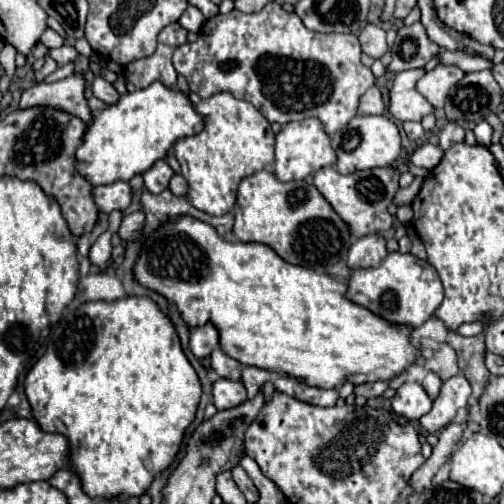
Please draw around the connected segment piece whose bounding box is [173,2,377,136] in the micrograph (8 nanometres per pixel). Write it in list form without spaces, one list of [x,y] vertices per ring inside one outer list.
[[[269,2],[263,10],[253,14],[231,10],[229,14],[209,18],[195,42],[187,42],[173,52],[173,66],[187,78],[191,92],[199,94],[199,98],[229,92],[239,100],[251,102],[269,122],[279,124],[315,116],[323,122],[329,136],[357,116],[359,98],[377,82],[371,68],[361,64],[361,46],[357,36],[311,32],[295,12],[285,12],[275,2]]]

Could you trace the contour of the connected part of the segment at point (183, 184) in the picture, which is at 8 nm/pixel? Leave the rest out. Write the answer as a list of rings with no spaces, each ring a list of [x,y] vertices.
[[[175,174],[173,180],[171,180],[169,190],[171,190],[175,196],[187,196],[187,180],[185,180],[181,174]]]

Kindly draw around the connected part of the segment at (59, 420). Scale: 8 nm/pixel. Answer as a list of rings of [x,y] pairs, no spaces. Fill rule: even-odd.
[[[125,296],[125,298],[113,300],[113,302],[107,302],[107,300],[83,302],[75,310],[65,312],[61,316],[61,320],[51,328],[49,344],[47,344],[45,354],[37,360],[37,364],[29,370],[29,374],[25,378],[25,394],[29,398],[33,416],[37,420],[37,424],[41,426],[41,430],[59,432],[59,434],[69,438],[73,470],[77,474],[83,474],[83,486],[87,486],[87,494],[91,494],[93,498],[115,496],[115,494],[141,496],[149,488],[151,480],[157,474],[161,474],[173,462],[175,454],[179,452],[183,434],[185,434],[187,426],[193,422],[193,416],[195,416],[195,410],[197,410],[197,404],[199,404],[201,382],[199,382],[199,376],[197,376],[195,368],[191,366],[191,362],[187,360],[187,356],[181,348],[181,340],[177,336],[177,330],[175,330],[173,322],[169,320],[169,316],[163,314],[161,308],[149,296]]]

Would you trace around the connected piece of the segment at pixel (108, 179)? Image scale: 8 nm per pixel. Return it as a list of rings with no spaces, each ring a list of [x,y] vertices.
[[[153,82],[143,90],[129,92],[117,104],[99,112],[85,132],[85,142],[77,150],[79,174],[93,186],[131,180],[147,172],[157,160],[163,160],[173,144],[185,136],[195,136],[203,130],[205,118],[195,110],[191,98],[181,92]]]

